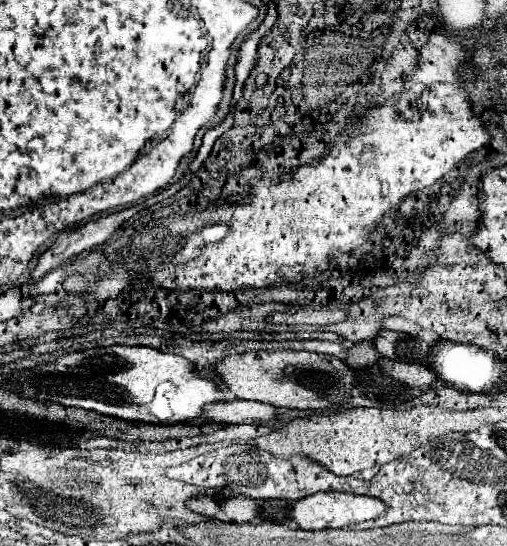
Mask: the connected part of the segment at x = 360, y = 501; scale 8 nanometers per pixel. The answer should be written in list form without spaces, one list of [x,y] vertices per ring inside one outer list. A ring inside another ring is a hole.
[[[317,492],[293,504],[291,520],[303,530],[325,530],[325,528],[347,528],[357,522],[375,520],[387,512],[387,504],[375,496],[357,496],[347,492]]]

